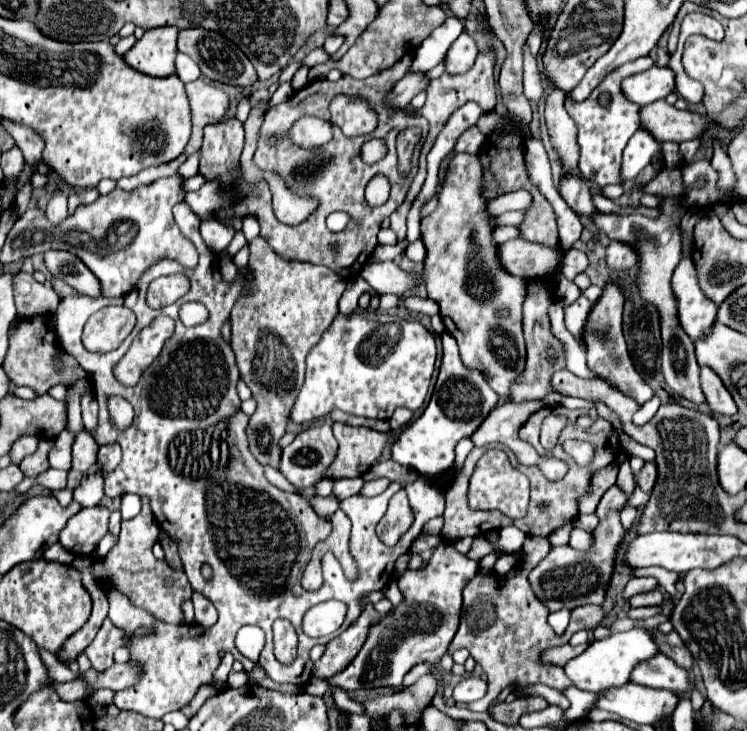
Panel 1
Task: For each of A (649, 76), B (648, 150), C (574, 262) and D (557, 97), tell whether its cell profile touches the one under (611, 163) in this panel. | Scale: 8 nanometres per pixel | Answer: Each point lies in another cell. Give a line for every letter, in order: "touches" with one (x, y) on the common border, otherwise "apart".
A: touches (625, 94)
B: touches (622, 153)
C: apart
D: touches (575, 129)

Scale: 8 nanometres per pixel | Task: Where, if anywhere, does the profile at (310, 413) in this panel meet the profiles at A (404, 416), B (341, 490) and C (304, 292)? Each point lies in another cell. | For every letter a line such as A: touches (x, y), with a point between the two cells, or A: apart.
A: touches (400, 407)
B: apart
C: touches (305, 363)

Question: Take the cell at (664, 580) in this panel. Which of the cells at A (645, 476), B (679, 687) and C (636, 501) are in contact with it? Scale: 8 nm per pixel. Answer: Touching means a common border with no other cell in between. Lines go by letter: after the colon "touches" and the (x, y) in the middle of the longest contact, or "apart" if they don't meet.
A: apart
B: apart
C: apart

